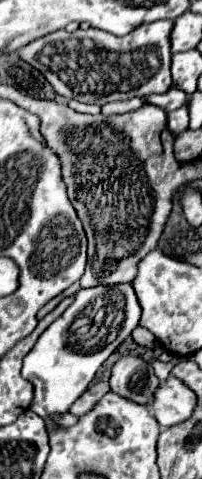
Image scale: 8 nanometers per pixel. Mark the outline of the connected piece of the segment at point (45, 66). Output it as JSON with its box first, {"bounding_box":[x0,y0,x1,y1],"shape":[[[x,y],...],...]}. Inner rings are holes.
{"bounding_box":[18,20,172,106],"shape":[[[156,20],[138,26],[122,38],[98,28],[78,28],[72,34],[66,30],[58,30],[20,48],[18,58],[42,72],[56,94],[64,98],[74,98],[78,102],[104,106],[116,100],[130,100],[134,96],[142,98],[148,94],[166,92],[172,86],[172,52],[168,42],[172,26],[172,20]]]}

